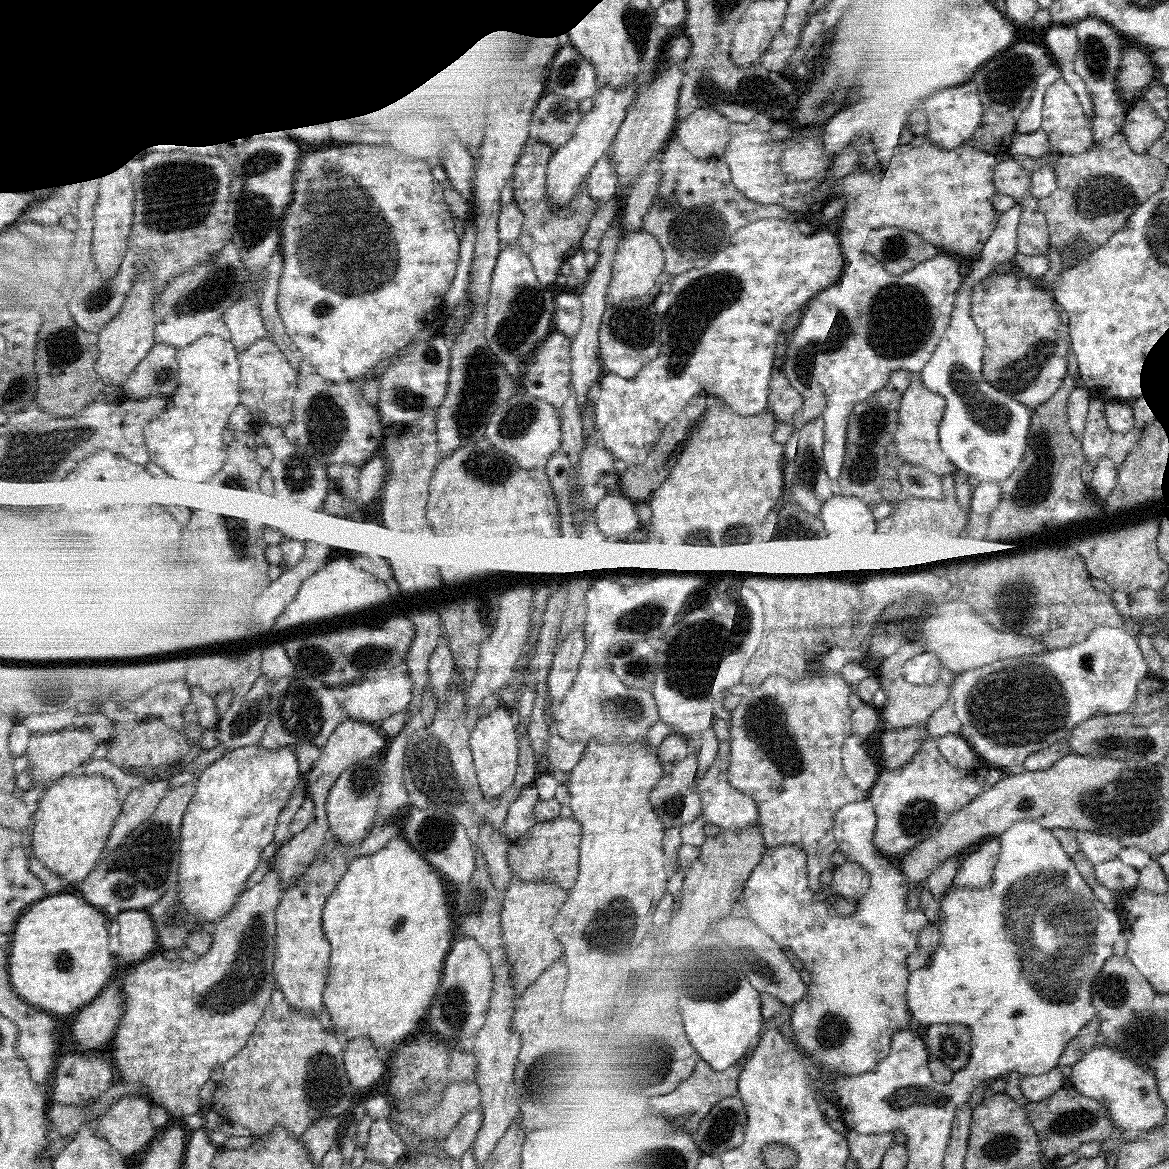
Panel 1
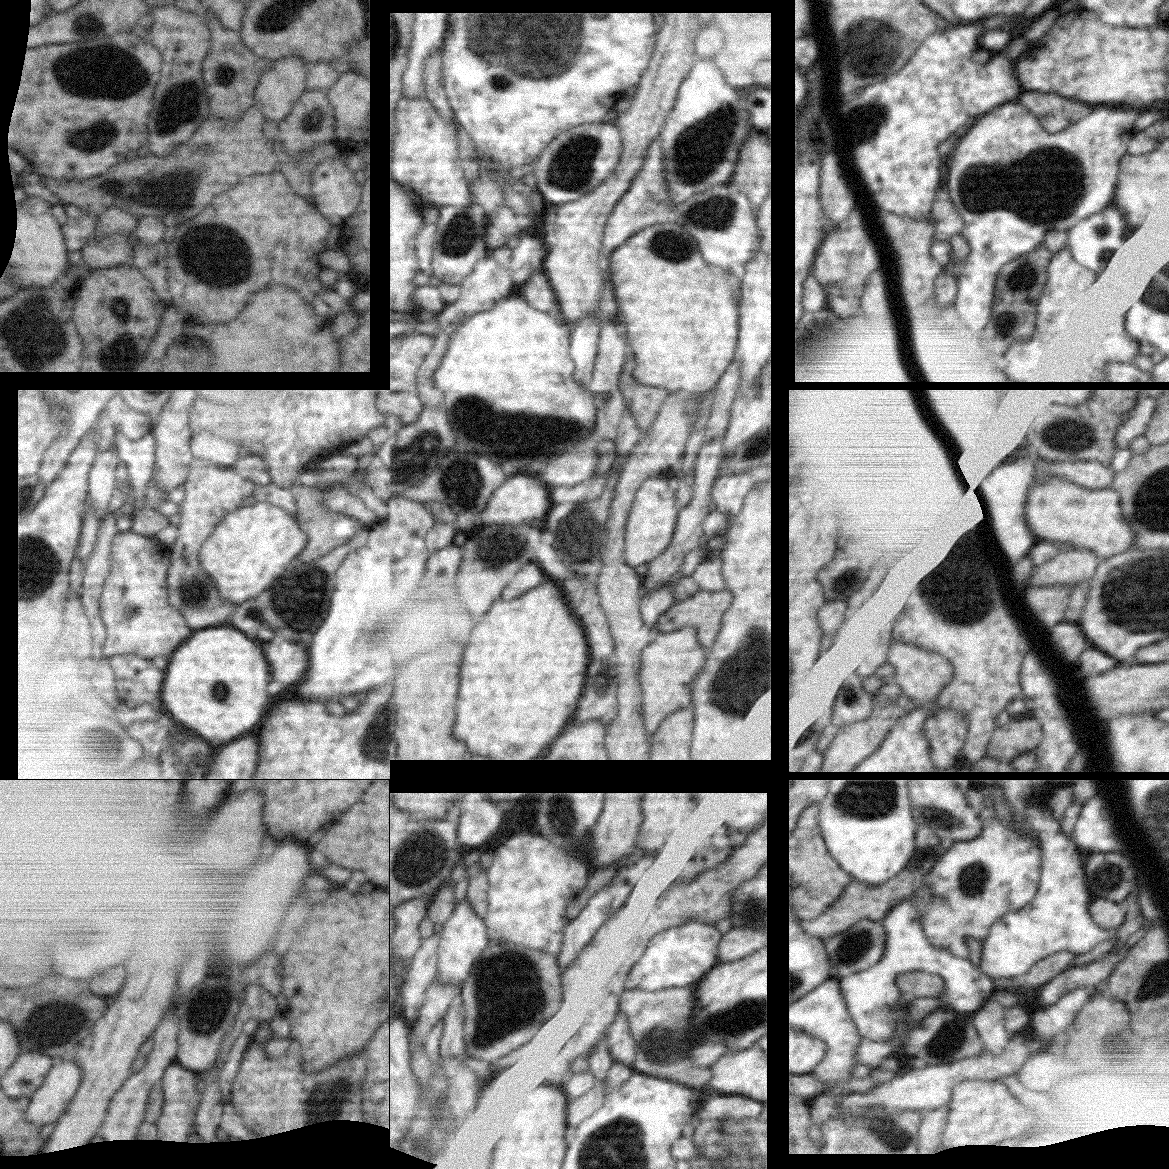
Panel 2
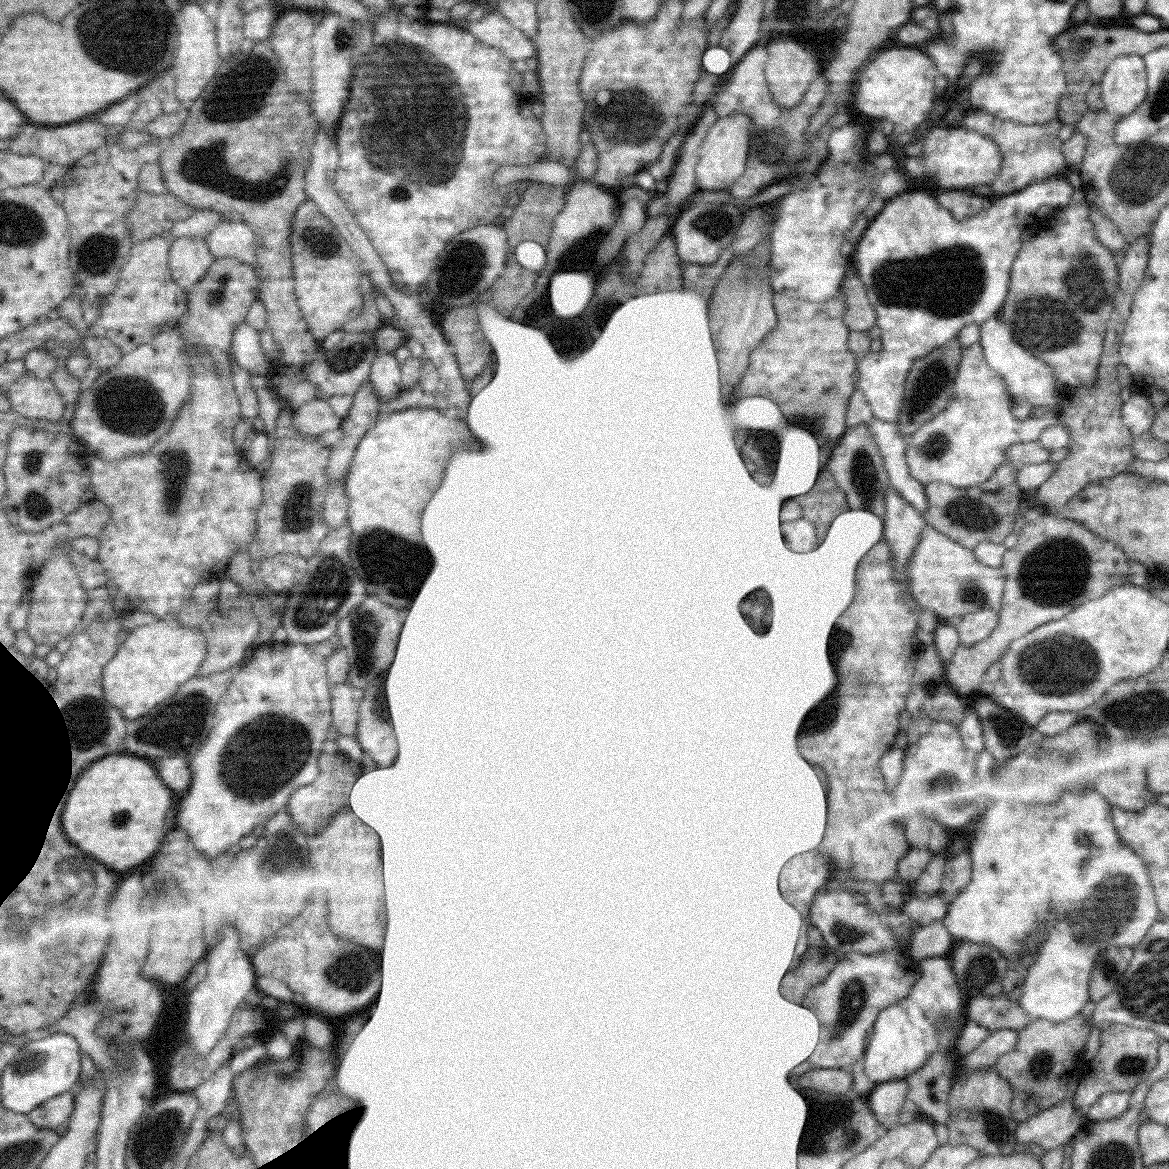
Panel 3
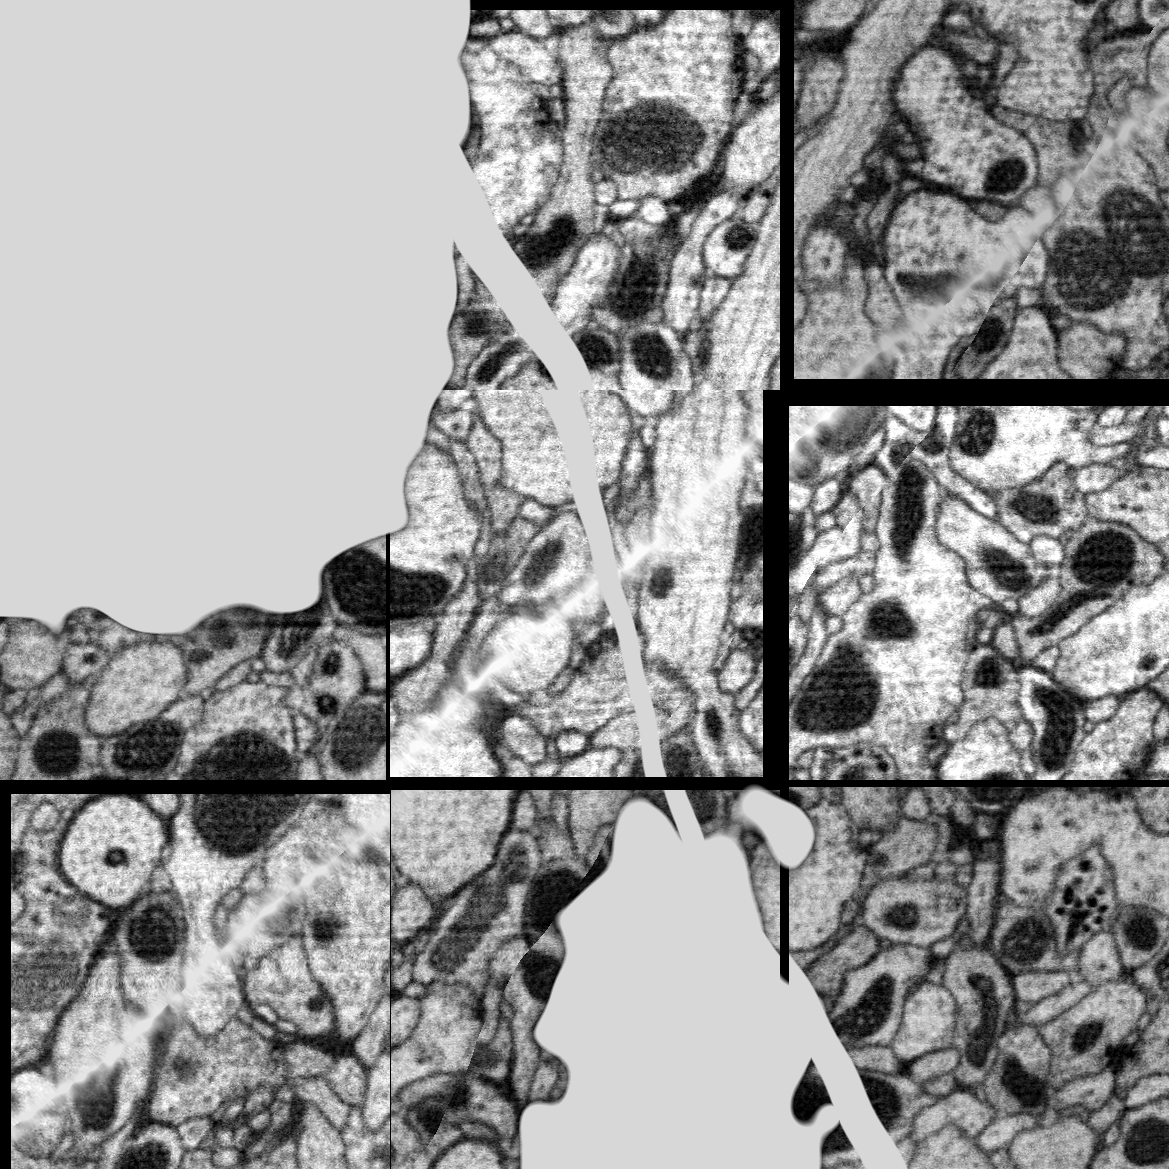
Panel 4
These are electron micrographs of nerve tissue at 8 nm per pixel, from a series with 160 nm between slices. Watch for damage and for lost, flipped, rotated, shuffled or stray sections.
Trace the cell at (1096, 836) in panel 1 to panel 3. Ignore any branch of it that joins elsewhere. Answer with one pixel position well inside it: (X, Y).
(1166, 776)

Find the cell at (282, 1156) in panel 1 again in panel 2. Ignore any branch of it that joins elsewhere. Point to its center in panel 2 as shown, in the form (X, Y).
(340, 975)

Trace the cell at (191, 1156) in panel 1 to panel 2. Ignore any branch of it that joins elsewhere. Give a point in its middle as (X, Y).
(296, 915)

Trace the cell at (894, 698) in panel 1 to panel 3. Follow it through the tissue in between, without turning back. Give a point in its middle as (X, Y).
(976, 627)

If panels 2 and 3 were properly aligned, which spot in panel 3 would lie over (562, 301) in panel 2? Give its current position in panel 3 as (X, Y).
(452, 408)

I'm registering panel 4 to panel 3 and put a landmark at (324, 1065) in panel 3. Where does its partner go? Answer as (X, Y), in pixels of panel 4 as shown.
(304, 1096)

